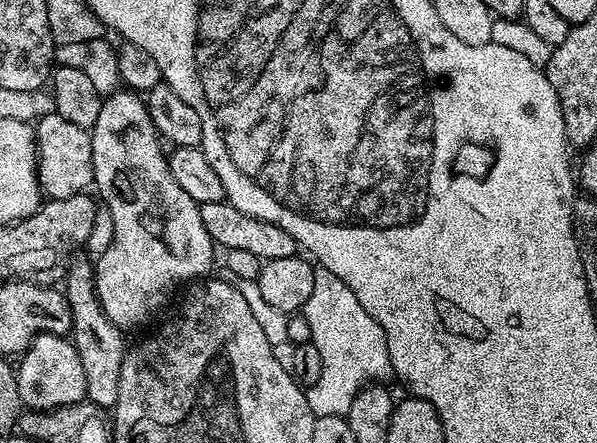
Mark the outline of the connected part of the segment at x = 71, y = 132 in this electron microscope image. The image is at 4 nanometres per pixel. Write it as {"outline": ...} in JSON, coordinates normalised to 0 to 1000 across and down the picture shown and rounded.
{"outline":[[[80,251],[80,257],[72,264],[74,257],[57,282],[60,293],[60,393],[67,400],[72,442],[95,454],[97,449],[111,449],[126,436],[142,433],[156,415],[152,298],[131,287],[131,278],[117,278],[117,269],[104,269],[104,260],[97,260],[90,251]]]}

